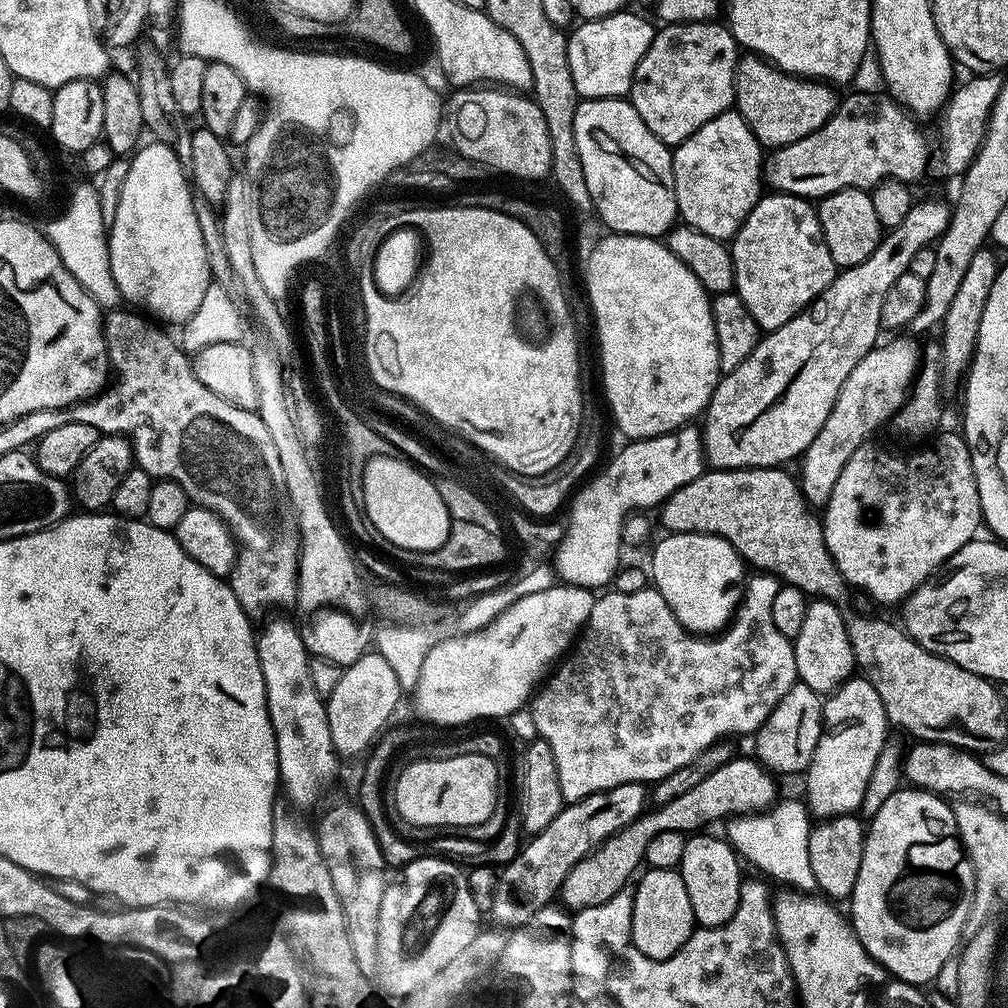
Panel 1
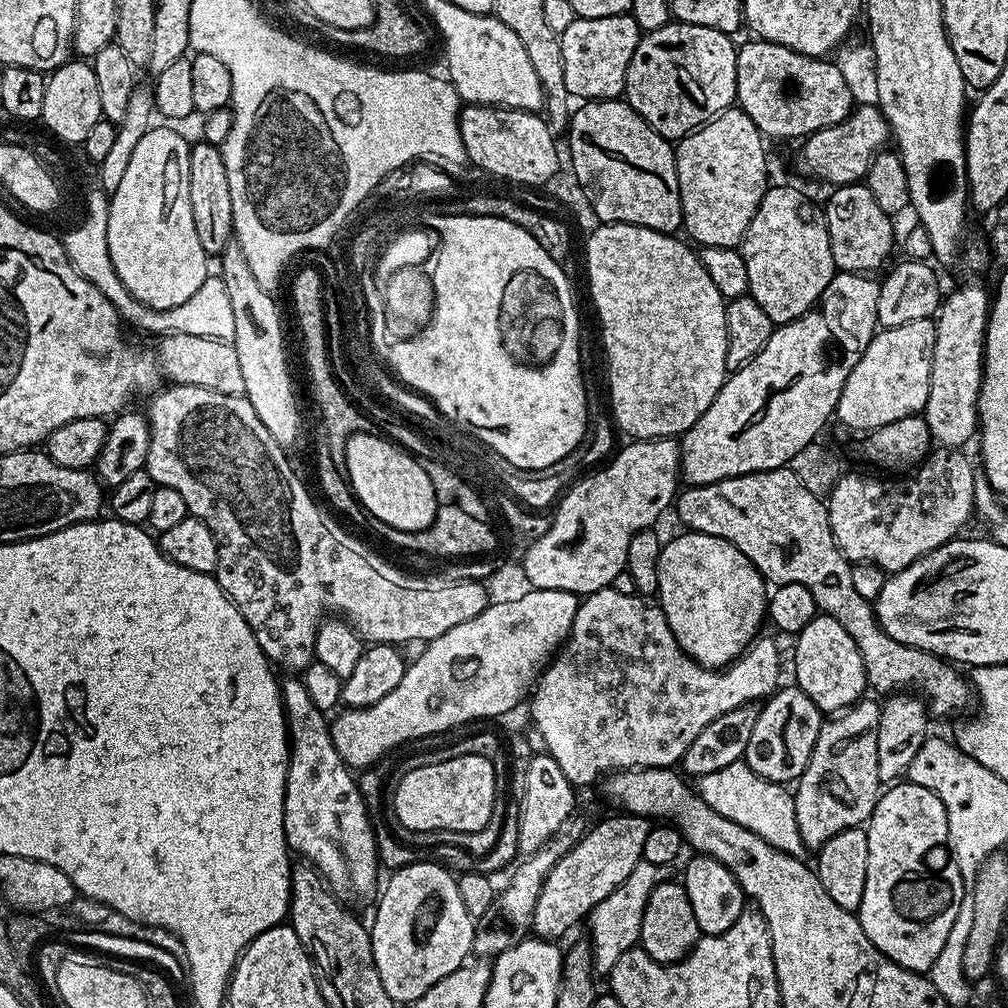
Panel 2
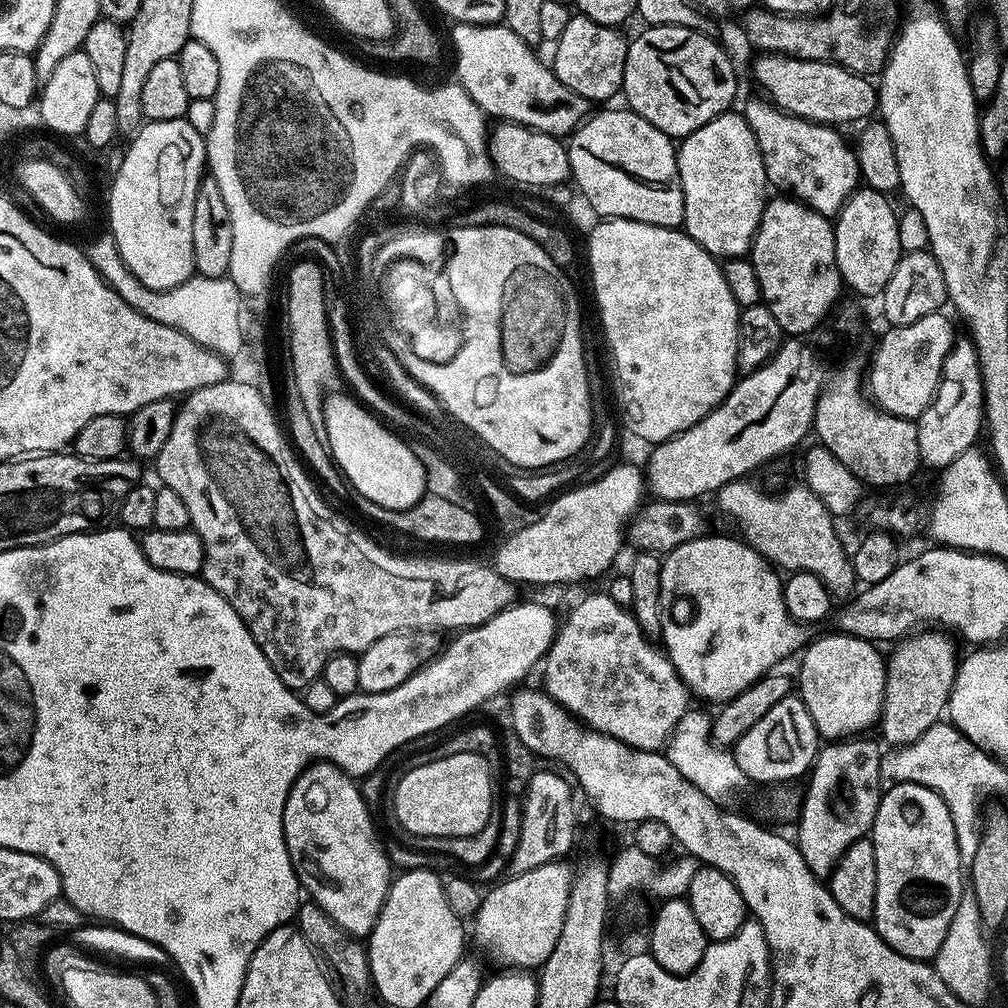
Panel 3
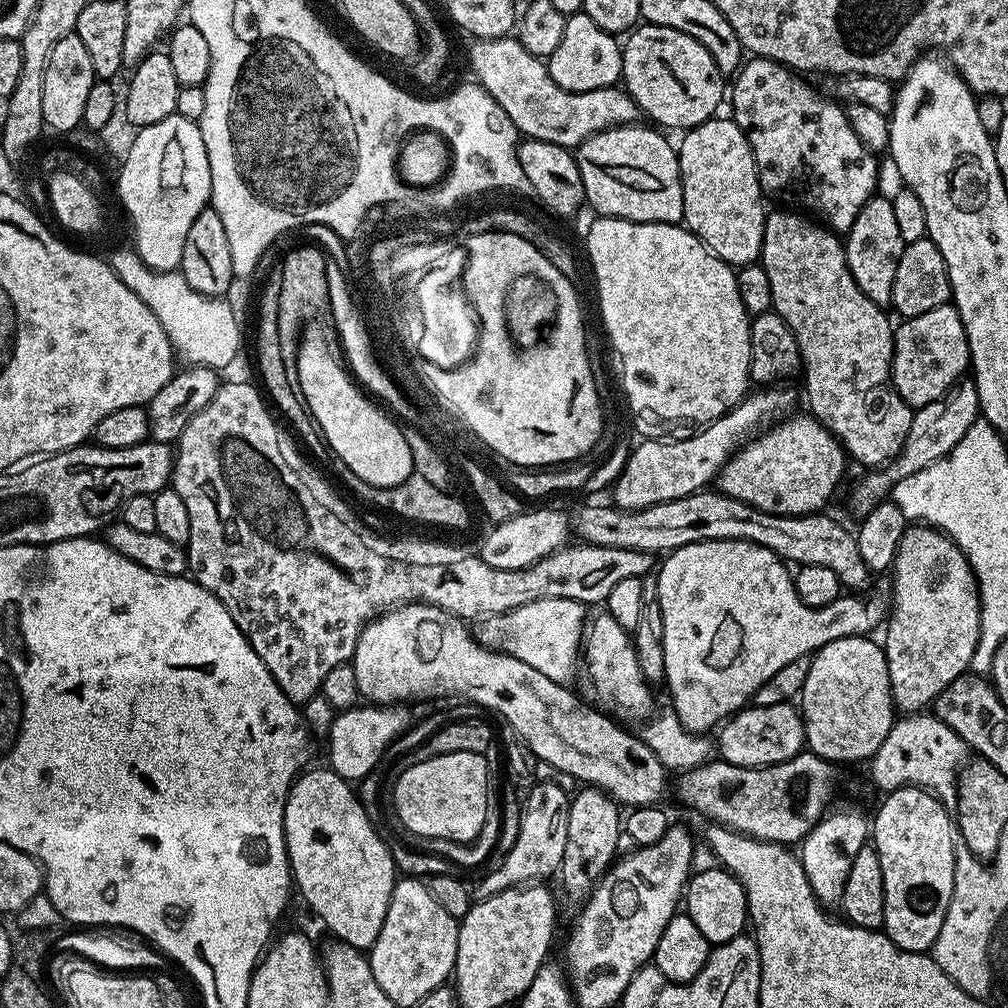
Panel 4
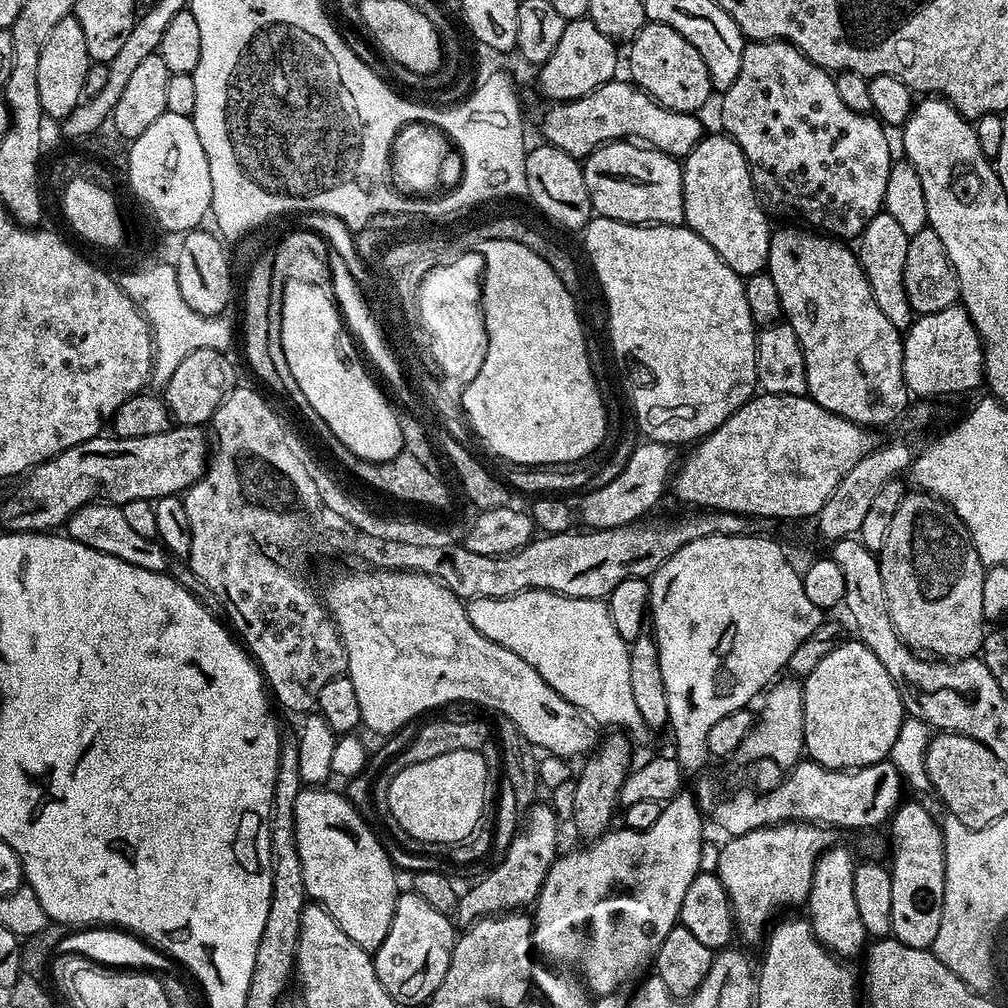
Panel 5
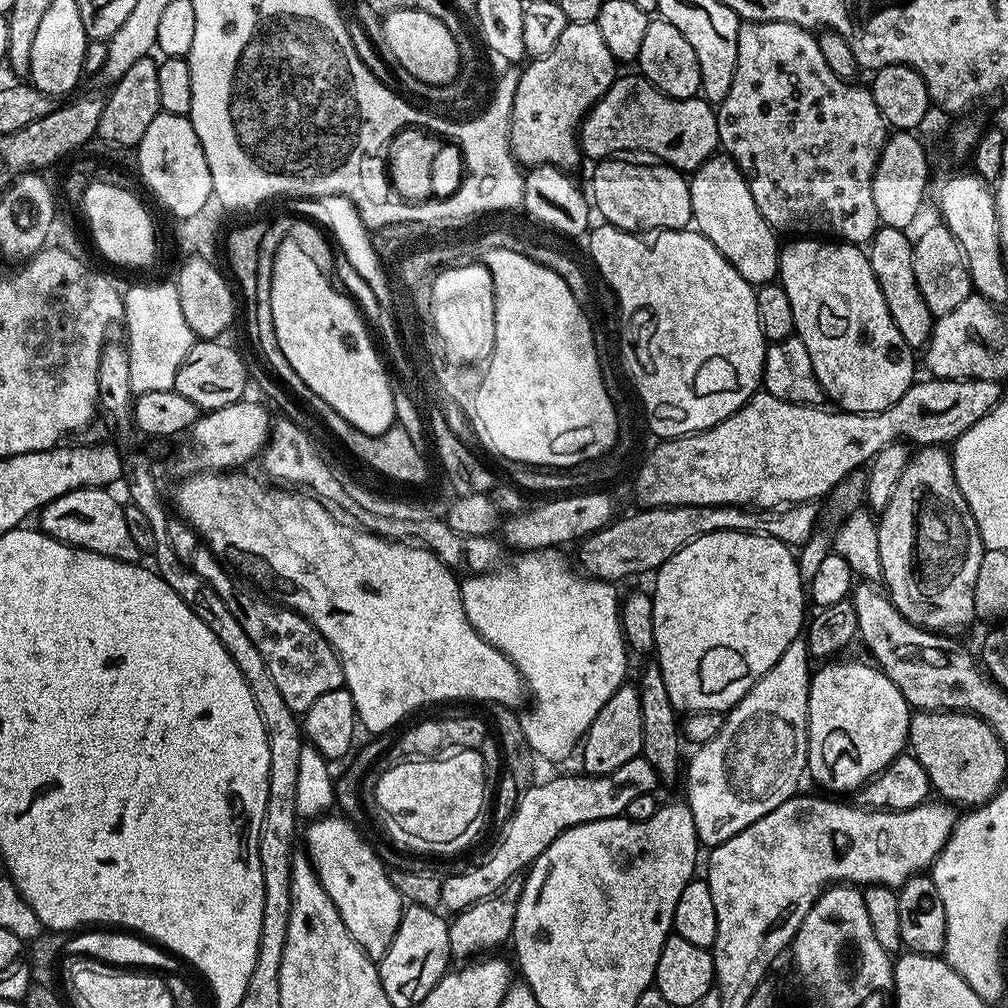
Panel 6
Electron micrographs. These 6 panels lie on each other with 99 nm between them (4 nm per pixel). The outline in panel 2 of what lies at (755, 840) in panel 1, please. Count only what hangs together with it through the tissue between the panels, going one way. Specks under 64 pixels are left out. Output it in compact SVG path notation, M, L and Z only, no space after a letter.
M743 760L734 762L734 766L725 766L714 774L701 776L698 780L698 795L704 799L706 806L710 806L710 810L722 814L722 818L730 818L730 822L738 822L738 826L746 826L746 830L770 842L770 846L791 856L803 857L806 849L802 834L798 834L796 798L786 789L784 784L776 784L754 774L754 770L750 770Z

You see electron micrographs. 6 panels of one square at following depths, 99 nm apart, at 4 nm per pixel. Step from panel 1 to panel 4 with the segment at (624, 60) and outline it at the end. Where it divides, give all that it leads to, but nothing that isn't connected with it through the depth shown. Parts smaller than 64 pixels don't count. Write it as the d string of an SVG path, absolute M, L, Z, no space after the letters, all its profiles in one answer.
M581 10L568 17L566 30L562 30L562 42L558 42L558 50L547 57L548 76L554 78L558 86L571 92L616 86L622 80L623 57L621 41L613 33L599 28Z

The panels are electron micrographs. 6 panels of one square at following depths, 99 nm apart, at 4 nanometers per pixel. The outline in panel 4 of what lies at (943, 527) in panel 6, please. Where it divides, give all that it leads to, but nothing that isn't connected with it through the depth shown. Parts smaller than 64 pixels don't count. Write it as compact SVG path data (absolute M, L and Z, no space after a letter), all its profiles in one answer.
M916 522L911 526L905 527L902 540L898 542L896 557L890 569L892 576L892 596L890 595L890 611L886 617L886 627L883 629L884 640L882 647L884 657L888 663L888 677L892 687L892 703L901 713L923 713L929 706L935 705L936 700L958 677L965 675L971 669L974 650L980 645L980 590L976 582L976 575L968 565L968 559L962 554L962 550L944 532L937 532L934 528L929 528L923 523Z

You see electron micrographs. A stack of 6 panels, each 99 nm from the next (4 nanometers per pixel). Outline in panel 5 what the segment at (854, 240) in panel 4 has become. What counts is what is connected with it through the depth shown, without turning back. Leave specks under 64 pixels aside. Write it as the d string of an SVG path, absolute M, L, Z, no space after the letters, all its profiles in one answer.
M883 210L874 218L870 218L870 222L858 238L860 265L866 274L866 282L870 282L870 294L874 294L878 310L882 310L886 319L901 330L907 330L914 319L910 298L906 298L906 282L902 282L902 270L906 270L908 238L906 230L898 226L898 221L890 218L890 214Z

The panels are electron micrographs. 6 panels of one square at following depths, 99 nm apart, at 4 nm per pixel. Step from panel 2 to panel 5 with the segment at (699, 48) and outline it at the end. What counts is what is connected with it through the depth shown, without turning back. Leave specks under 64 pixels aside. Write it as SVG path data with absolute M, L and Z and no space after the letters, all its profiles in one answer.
M647 23L642 31L631 41L628 52L628 68L632 71L631 83L653 100L675 112L699 113L700 107L714 96L710 82L710 70L706 70L706 62L702 62L702 54L665 24Z

